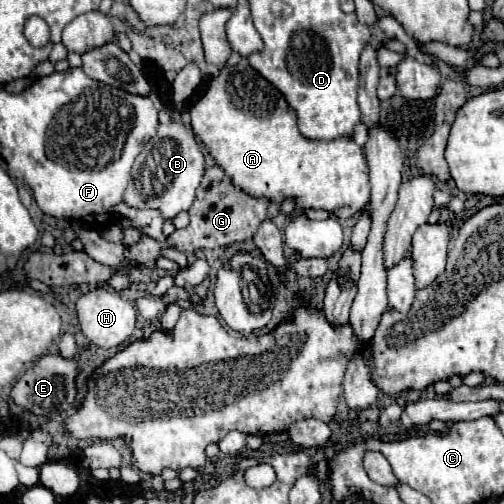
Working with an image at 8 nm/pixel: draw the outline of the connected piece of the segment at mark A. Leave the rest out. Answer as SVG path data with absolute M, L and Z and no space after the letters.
M241 59L235 67L223 67L221 73L211 79L207 93L191 107L189 113L193 133L239 191L251 197L265 197L273 203L293 199L297 213L303 213L305 209L325 209L343 219L359 215L369 205L371 187L363 149L359 149L353 139L345 137L335 141L305 139L299 133L297 117L285 103L283 95L255 69L251 69L247 59Z

